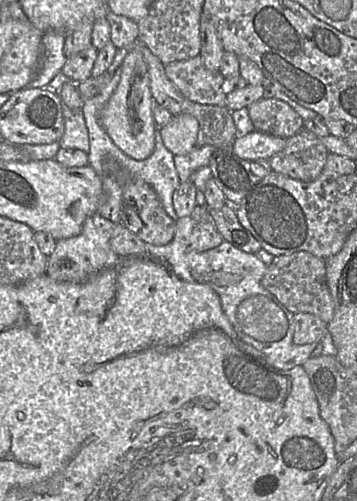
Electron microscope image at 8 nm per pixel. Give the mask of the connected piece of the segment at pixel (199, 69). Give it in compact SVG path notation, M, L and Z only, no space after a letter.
M199 55L165 65L165 73L180 93L200 104L225 106L224 76L219 70L207 69Z

